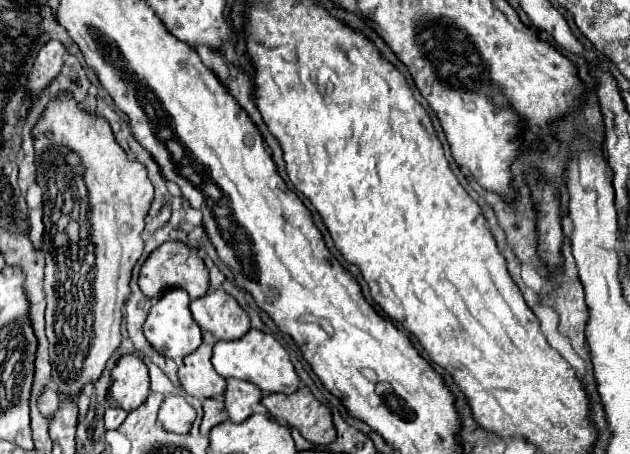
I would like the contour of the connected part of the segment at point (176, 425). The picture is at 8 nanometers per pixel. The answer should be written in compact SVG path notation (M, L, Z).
M168 395L160 407L158 421L166 431L172 433L188 433L196 419L196 411L186 403L182 395Z

